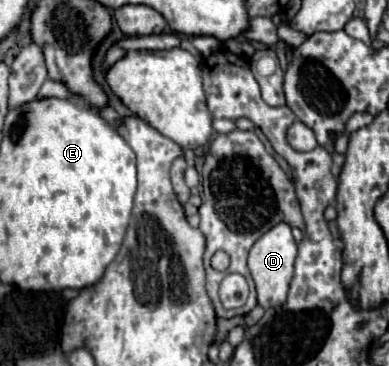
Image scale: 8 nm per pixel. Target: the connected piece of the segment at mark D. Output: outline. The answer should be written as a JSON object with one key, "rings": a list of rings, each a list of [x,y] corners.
{"rings":[[[280,222],[274,228],[270,228],[250,248],[248,268],[250,268],[250,274],[252,274],[254,284],[256,284],[258,304],[260,306],[272,308],[272,306],[284,304],[284,300],[288,296],[288,288],[290,288],[290,282],[292,282],[292,276],[294,276],[296,254],[298,254],[298,244],[296,244],[296,240],[292,236],[292,228],[286,222]]]}

